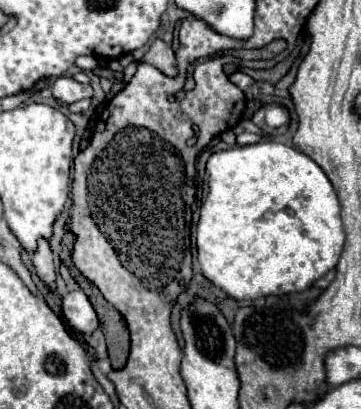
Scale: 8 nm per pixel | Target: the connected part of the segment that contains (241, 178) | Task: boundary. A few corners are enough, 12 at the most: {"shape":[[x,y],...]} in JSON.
{"shape":[[274,141],[206,163],[204,277],[304,291],[344,245],[338,197]]}

